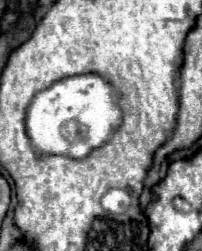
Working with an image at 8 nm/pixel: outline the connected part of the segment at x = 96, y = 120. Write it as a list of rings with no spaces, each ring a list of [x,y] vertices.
[[[82,74],[58,80],[50,88],[38,92],[28,108],[26,130],[40,154],[84,158],[92,148],[104,144],[120,122],[122,112],[116,104],[114,88],[98,74]]]

